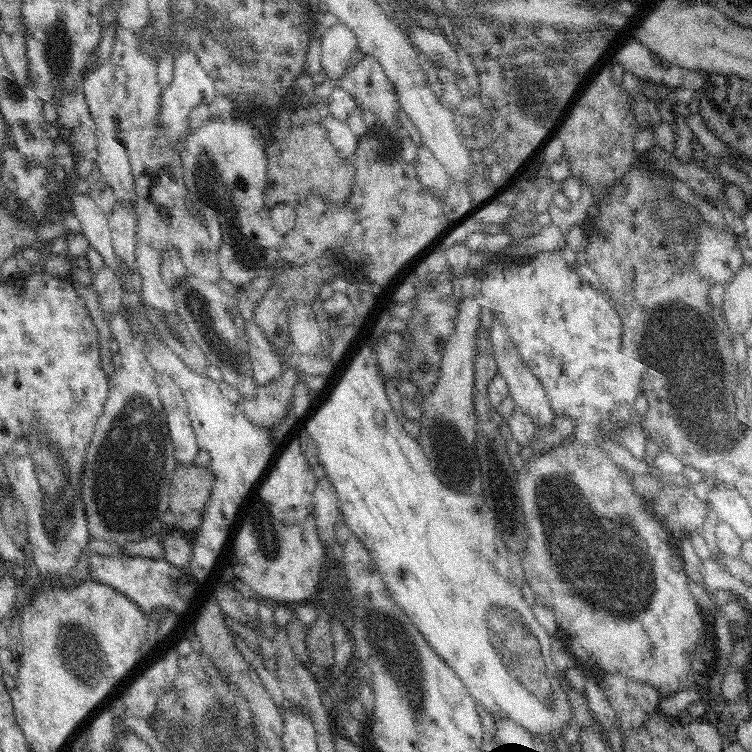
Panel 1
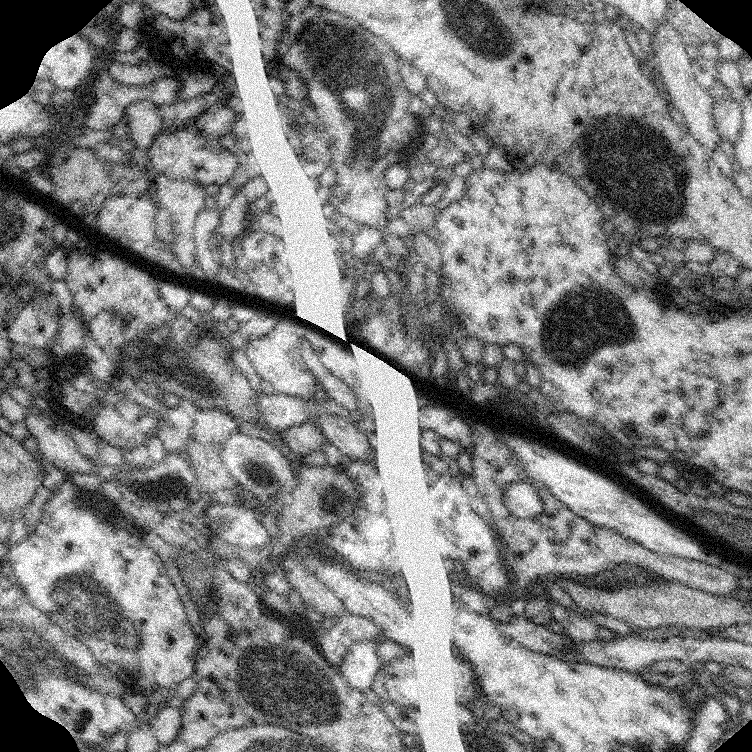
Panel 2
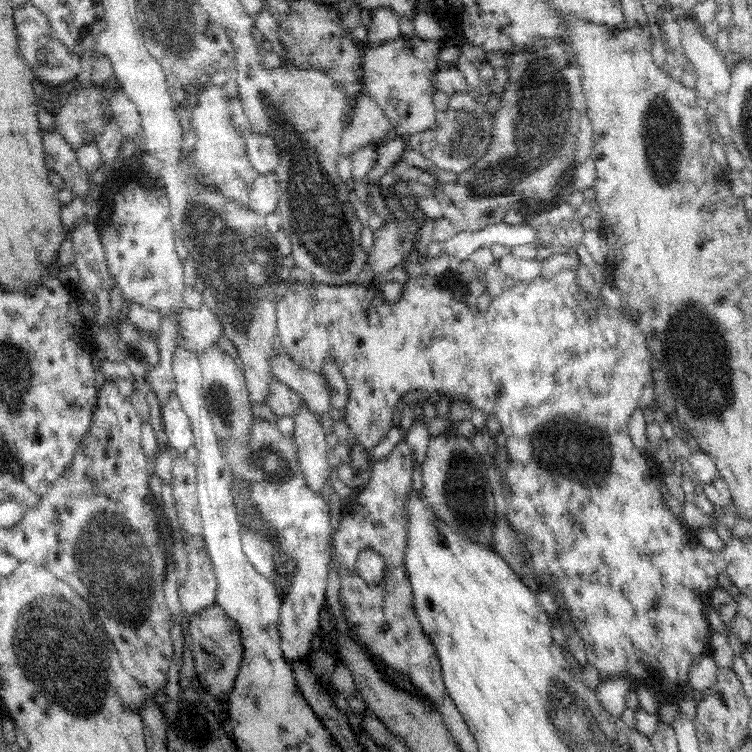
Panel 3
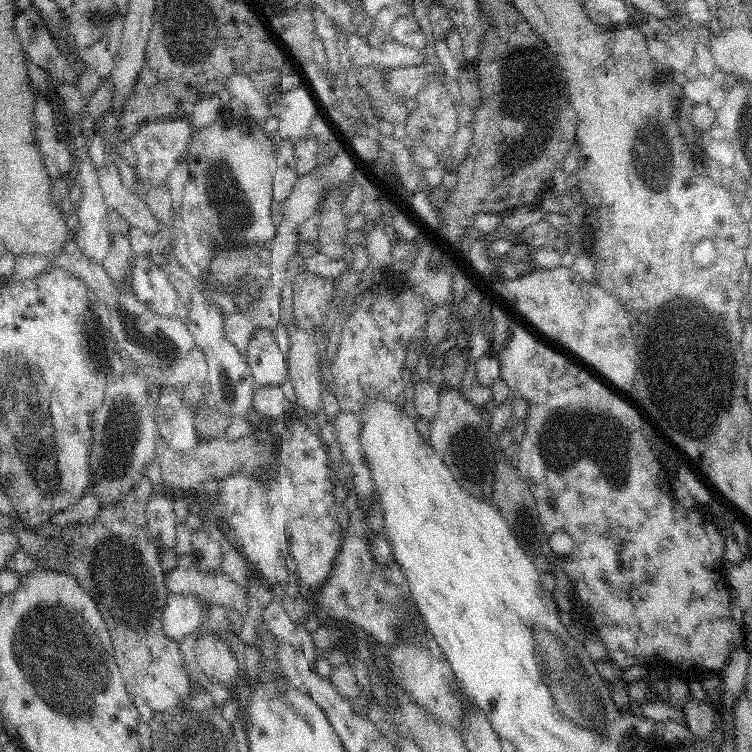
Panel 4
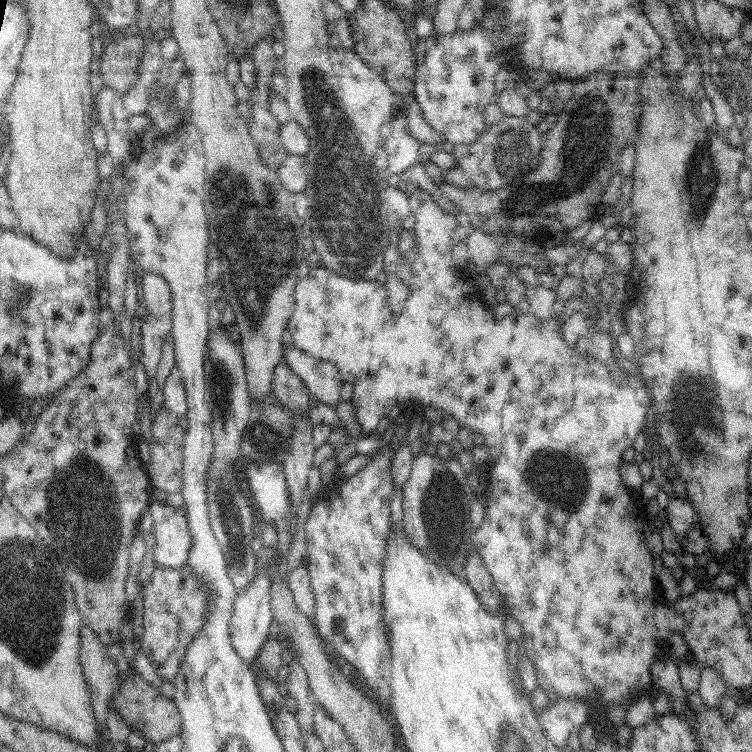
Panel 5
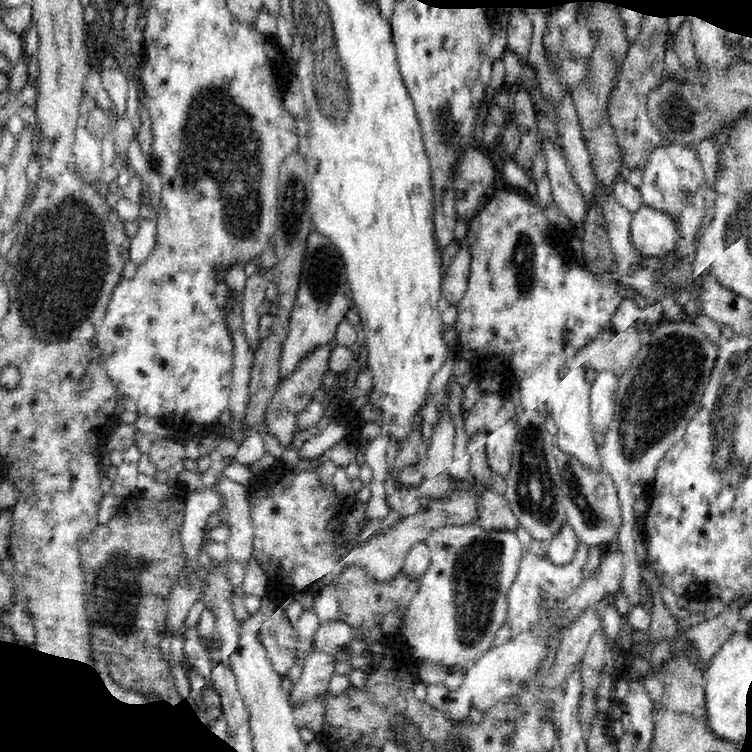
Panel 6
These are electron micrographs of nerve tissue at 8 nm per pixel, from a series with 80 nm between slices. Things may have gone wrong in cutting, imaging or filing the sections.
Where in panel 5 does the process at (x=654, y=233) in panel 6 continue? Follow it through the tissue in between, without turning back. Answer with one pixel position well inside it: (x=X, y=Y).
(x=172, y=539)

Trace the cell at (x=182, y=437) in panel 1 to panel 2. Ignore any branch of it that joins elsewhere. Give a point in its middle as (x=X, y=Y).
(x=237, y=526)

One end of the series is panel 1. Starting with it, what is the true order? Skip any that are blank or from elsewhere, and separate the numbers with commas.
1, 6, 4, 2, 3, 5

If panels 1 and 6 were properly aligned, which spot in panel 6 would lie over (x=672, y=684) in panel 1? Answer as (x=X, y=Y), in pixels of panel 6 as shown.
(x=200, y=0)

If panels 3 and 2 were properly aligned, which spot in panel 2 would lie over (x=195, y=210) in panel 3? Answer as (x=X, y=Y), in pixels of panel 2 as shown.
(x=124, y=348)

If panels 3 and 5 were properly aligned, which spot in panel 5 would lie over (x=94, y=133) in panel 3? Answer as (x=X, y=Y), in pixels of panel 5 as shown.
(x=141, y=88)

